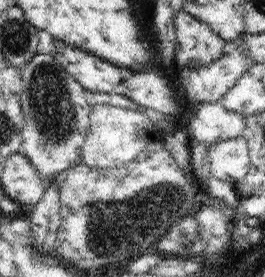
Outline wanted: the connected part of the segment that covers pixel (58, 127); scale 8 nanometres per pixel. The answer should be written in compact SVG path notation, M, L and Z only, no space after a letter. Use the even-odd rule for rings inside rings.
M40 53L34 54L30 63L20 67L24 87L20 89L21 103L16 113L36 121L36 125L20 125L21 153L30 159L45 186L52 181L61 182L67 171L82 165L79 146L84 143L93 102L81 84L61 68L49 54ZM54 71L58 73L58 79L54 79ZM74 125L78 125L78 133L71 129Z

